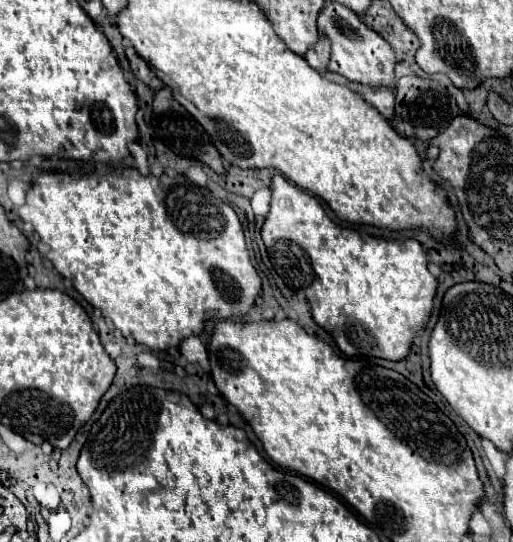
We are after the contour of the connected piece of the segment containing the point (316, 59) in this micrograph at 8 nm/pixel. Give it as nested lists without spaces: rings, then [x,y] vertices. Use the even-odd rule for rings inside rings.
[[[319,38],[317,48],[313,48],[313,52],[307,52],[307,54],[305,54],[305,60],[311,64],[311,68],[327,72],[327,64],[329,64],[329,48],[327,48],[325,38]]]

